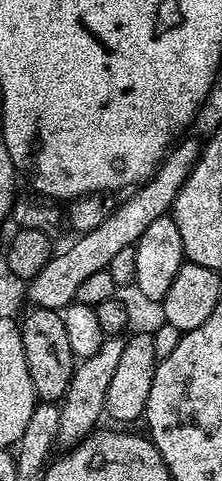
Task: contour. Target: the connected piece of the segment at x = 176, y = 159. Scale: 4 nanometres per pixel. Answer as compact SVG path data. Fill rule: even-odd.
M200 139L184 140L170 147L165 153L164 160L158 164L157 171L136 190L130 191L129 198L114 211L112 209L95 230L78 235L71 246L50 257L43 270L28 283L28 301L34 307L60 311L74 303L80 283L88 275L108 269L112 258L115 258L120 250L134 247L147 227L151 226L156 218L166 215L172 209L175 198L183 182L187 182L191 170L196 166L203 147Z

